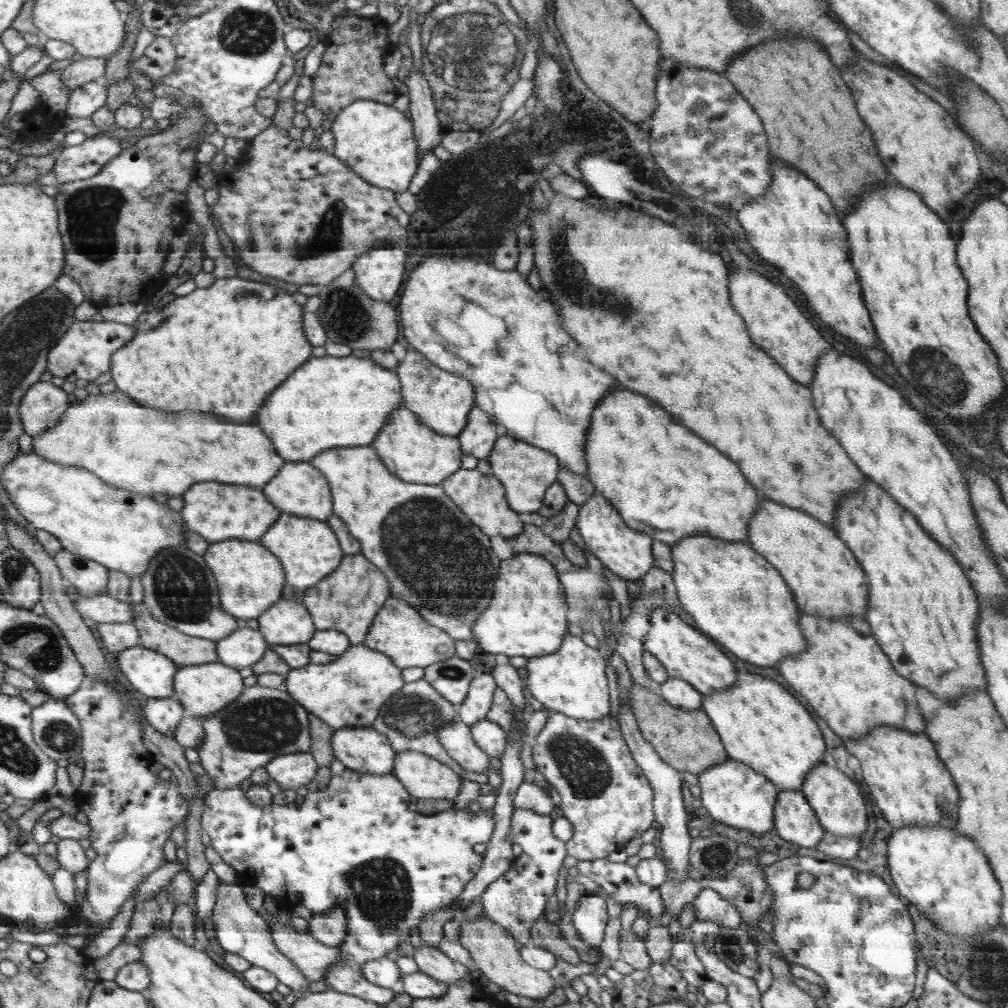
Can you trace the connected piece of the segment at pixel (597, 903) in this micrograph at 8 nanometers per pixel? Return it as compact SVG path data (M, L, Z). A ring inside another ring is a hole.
M585 894L580 897L572 916L576 932L586 944L602 944L604 928L608 922L608 912L604 898Z

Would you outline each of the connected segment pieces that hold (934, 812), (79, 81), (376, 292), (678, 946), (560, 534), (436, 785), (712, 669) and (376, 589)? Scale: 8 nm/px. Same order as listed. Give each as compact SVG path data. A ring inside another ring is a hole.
M878 725L867 737L844 741L844 746L860 761L864 781L893 829L906 825L940 825L954 829L958 824L959 790L938 760L934 744L924 734L914 734L894 725Z
M78 57L62 72L62 80L70 92L92 81L103 81L107 76L108 58Z
M397 245L371 250L351 267L355 271L359 288L370 299L388 302L398 294L406 260L402 247Z
M683 932L680 933L679 940L673 944L668 962L682 973L682 978L688 983L701 987L709 978L704 965L696 956L694 946L694 943L684 938Z
M568 501L564 508L552 518L544 518L536 512L528 514L530 522L533 522L544 534L556 544L563 544L570 540L570 532L575 527L579 513L579 506Z
M418 752L396 753L392 774L418 799L456 800L462 782L450 767Z
M656 607L649 620L650 631L646 633L643 647L663 663L670 676L691 683L702 695L720 693L736 684L734 662L722 654L712 640L700 634L698 628L692 628L691 623L684 622L675 612L662 607Z
M362 553L344 555L342 564L340 564L339 568L336 568L334 573L324 578L318 585L306 589L303 594L300 595L318 632L328 630L328 628L334 628L334 630L346 634L352 645L364 642L368 630L370 630L370 626L372 626L374 617L378 614L378 611L382 609L382 605L386 604L390 596L390 580L388 580L387 576L375 565L375 563L364 558Z

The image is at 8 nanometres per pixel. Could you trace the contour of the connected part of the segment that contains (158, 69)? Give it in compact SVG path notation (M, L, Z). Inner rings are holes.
M157 37L146 50L146 54L136 60L134 71L142 71L153 82L171 76L176 70L179 53L170 37Z

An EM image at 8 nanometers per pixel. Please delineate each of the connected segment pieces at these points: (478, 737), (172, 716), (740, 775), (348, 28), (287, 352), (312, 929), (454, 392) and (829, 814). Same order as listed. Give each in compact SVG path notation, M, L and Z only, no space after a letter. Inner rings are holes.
M484 719L471 726L471 733L478 746L496 763L506 747L506 731L496 722Z
M176 696L166 698L149 697L146 701L149 721L162 733L176 736L176 729L188 715L185 704Z
M728 757L720 765L698 775L697 786L702 791L699 800L713 820L736 829L746 829L758 838L762 836L762 840L768 840L774 834L774 811L779 789L766 775Z
M346 8L345 12L336 15L330 24L330 33L322 41L325 51L321 58L321 66L310 80L313 82L313 93L310 104L321 110L323 114L328 114L332 122L343 112L344 108L352 104L352 101L359 99L375 99L376 102L392 105L398 98L396 88L392 86L390 77L384 74L384 55L394 49L394 45L388 39L388 24L383 23L378 18L367 18L359 14L358 11L350 12Z
M238 277L219 279L206 290L196 289L163 308L142 314L136 325L139 334L113 358L114 381L120 390L150 408L204 410L234 422L248 422L264 398L312 357L313 346L302 330L302 316L302 306L280 287L272 296L270 284Z
M344 910L325 915L312 915L308 919L308 933L318 942L323 942L328 946L339 946L348 934L346 920Z
M411 349L394 370L403 383L404 407L419 415L420 420L438 434L456 437L463 432L474 406L475 391L467 378L442 370L420 351Z
M827 760L821 762L807 775L801 792L808 798L808 802L815 810L815 815L818 816L819 823L826 832L850 836L850 834L862 834L866 830L868 818L866 818L864 800L860 796L858 786L848 776L844 776L840 770L832 768L832 764L828 764Z

